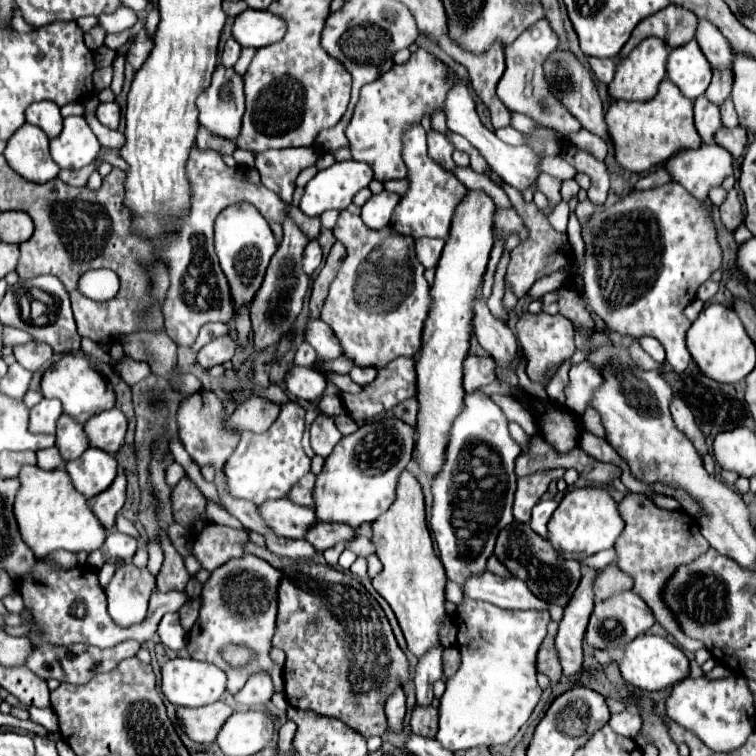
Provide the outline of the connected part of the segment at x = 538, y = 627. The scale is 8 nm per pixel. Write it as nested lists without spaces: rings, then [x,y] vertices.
[[[464,594],[462,604],[456,608],[458,614],[458,650],[462,654],[460,670],[446,680],[446,690],[440,698],[440,730],[436,740],[456,752],[474,746],[494,746],[510,742],[522,724],[530,718],[534,706],[540,700],[542,688],[536,682],[536,654],[546,636],[546,626],[550,622],[550,614],[536,614],[534,610],[504,610],[490,602],[472,600]]]

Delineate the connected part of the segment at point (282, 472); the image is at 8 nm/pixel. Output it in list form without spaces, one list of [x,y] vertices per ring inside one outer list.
[[[288,402],[282,406],[276,422],[262,434],[242,432],[242,440],[234,454],[226,462],[228,492],[234,498],[244,498],[256,506],[266,500],[286,498],[292,484],[298,482],[304,474],[310,472],[310,458],[302,450],[302,432],[304,432],[304,408],[298,402]]]

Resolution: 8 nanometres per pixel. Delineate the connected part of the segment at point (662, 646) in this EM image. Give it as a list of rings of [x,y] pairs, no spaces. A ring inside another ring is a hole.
[[[642,634],[636,640],[632,640],[624,648],[624,658],[618,666],[620,666],[622,678],[626,682],[630,682],[632,686],[646,690],[646,692],[664,690],[668,686],[674,686],[676,682],[684,680],[690,674],[690,662],[688,662],[686,654],[678,646],[670,644],[666,638],[652,636],[652,634]]]

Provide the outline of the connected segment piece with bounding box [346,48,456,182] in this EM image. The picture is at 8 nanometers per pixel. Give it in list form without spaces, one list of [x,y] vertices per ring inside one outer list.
[[[418,48],[408,62],[392,66],[376,82],[364,86],[346,130],[352,158],[370,164],[374,178],[380,182],[406,178],[408,168],[402,160],[402,136],[410,126],[420,124],[422,116],[432,116],[436,110],[444,110],[444,100],[454,78],[456,74],[446,62],[432,52]]]

